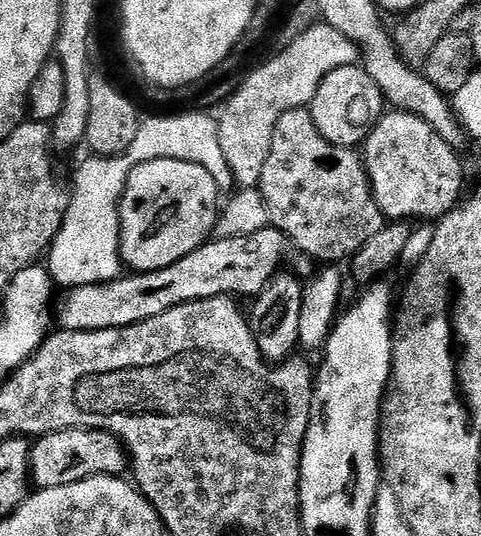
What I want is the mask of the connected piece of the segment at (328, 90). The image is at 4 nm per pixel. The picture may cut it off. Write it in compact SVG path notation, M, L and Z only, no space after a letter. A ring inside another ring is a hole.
M353 64L325 75L321 87L317 87L317 95L311 100L309 108L317 131L321 131L321 135L329 143L359 147L366 142L371 130L383 116L385 102L383 92L379 90L377 83L373 83L366 68Z

